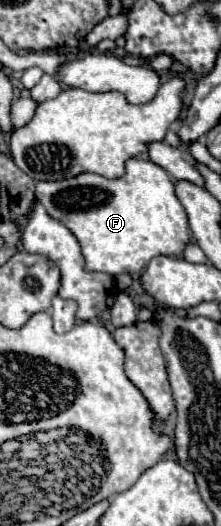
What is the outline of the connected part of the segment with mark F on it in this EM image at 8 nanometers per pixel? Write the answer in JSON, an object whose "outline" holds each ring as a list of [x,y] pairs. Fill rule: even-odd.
{"outline":[[[139,157],[127,161],[127,173],[121,179],[95,179],[95,175],[83,173],[61,181],[39,181],[35,197],[53,219],[61,221],[77,237],[87,271],[103,271],[109,275],[137,273],[157,255],[181,255],[185,243],[191,239],[185,209],[173,193],[173,181],[165,169]]]}

